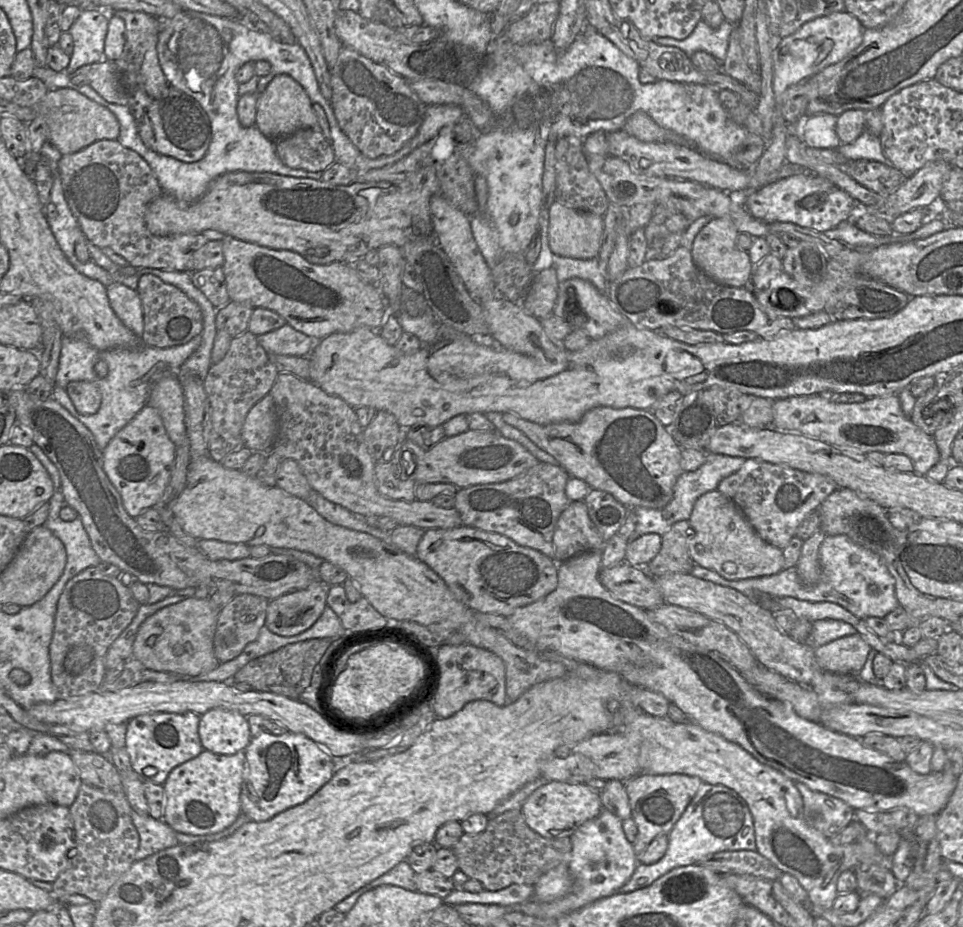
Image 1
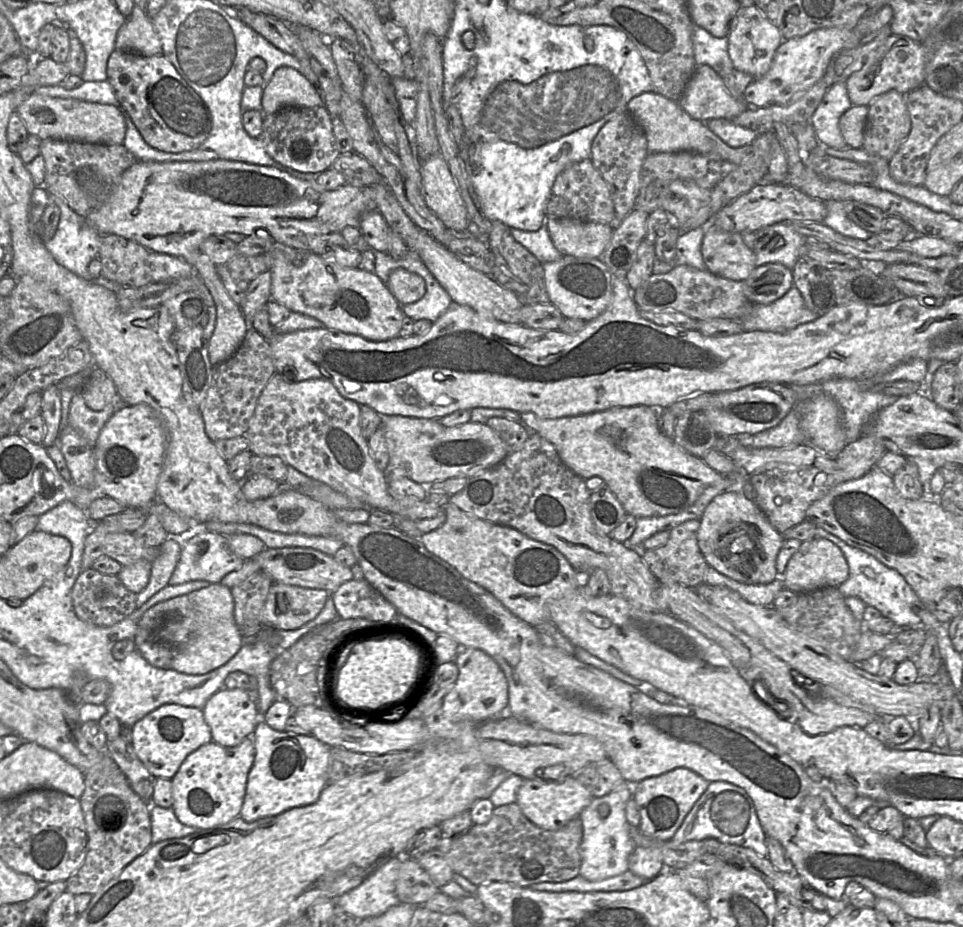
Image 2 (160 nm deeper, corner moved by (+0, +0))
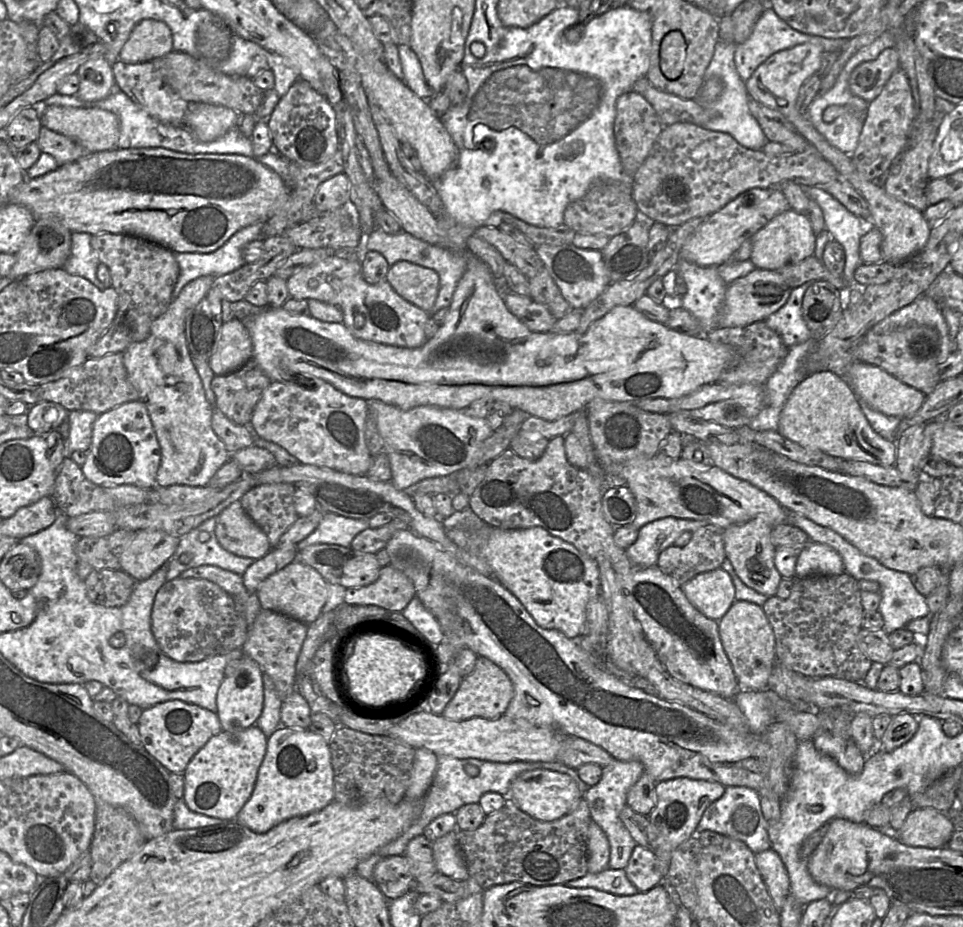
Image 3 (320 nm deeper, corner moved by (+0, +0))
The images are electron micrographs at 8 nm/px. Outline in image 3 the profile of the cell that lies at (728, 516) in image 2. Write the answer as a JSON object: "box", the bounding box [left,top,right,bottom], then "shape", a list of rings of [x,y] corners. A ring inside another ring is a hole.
{"box":[723,517,782,598],"shape":[[[756,517],[741,524],[731,525],[723,530],[726,559],[740,578],[751,589],[768,598],[775,595],[782,580],[774,564],[776,547],[771,541],[773,525],[763,517]]]}

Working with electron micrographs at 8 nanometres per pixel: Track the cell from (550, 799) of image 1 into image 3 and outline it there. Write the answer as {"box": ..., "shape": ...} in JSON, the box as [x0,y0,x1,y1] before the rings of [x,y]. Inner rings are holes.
{"box":[511,769,582,822],"shape":[[[534,769],[521,773],[511,784],[511,798],[517,807],[532,818],[550,822],[569,814],[582,799],[577,783],[565,773]]]}

